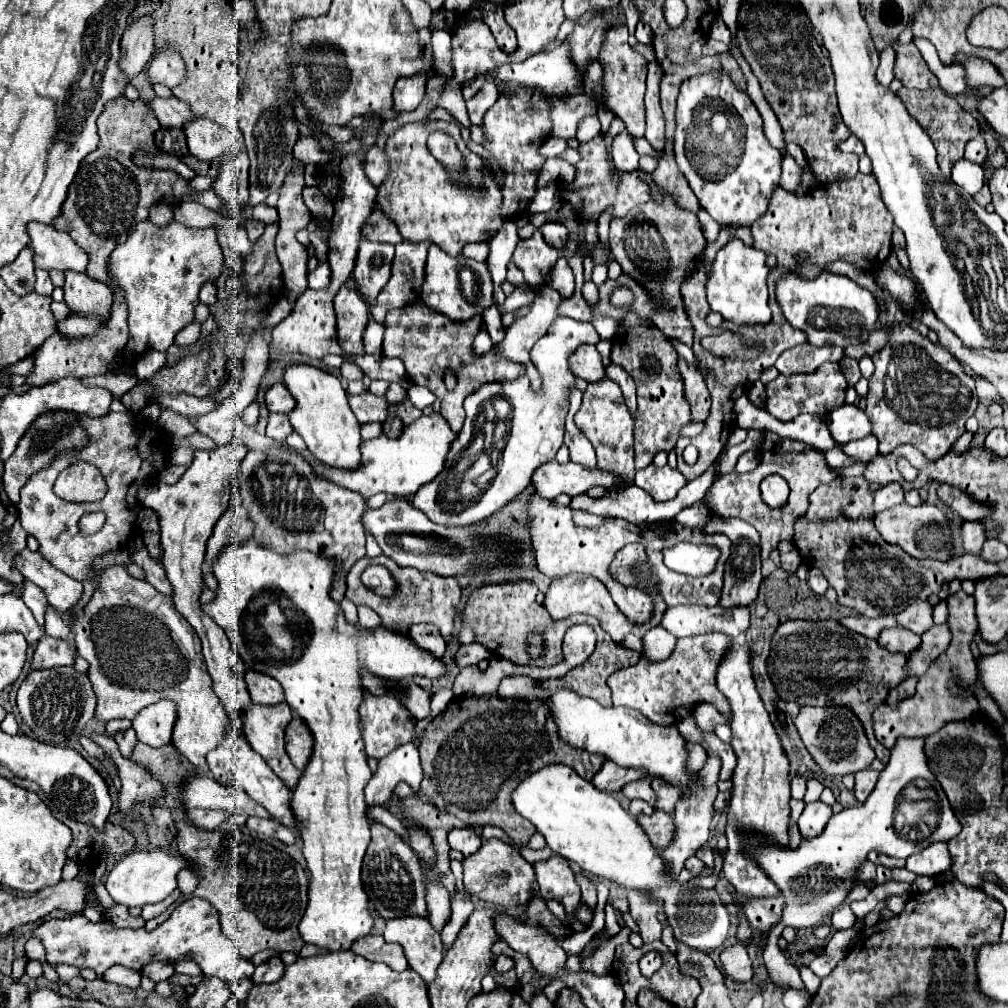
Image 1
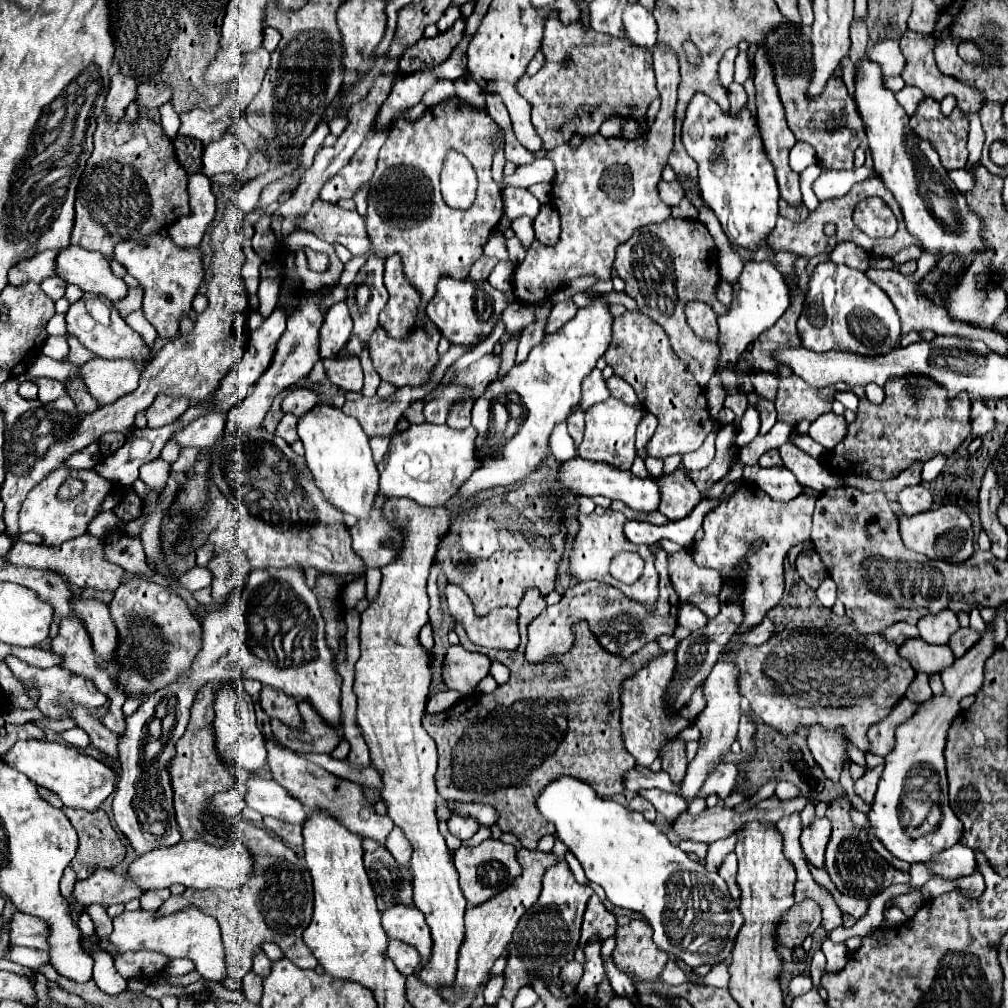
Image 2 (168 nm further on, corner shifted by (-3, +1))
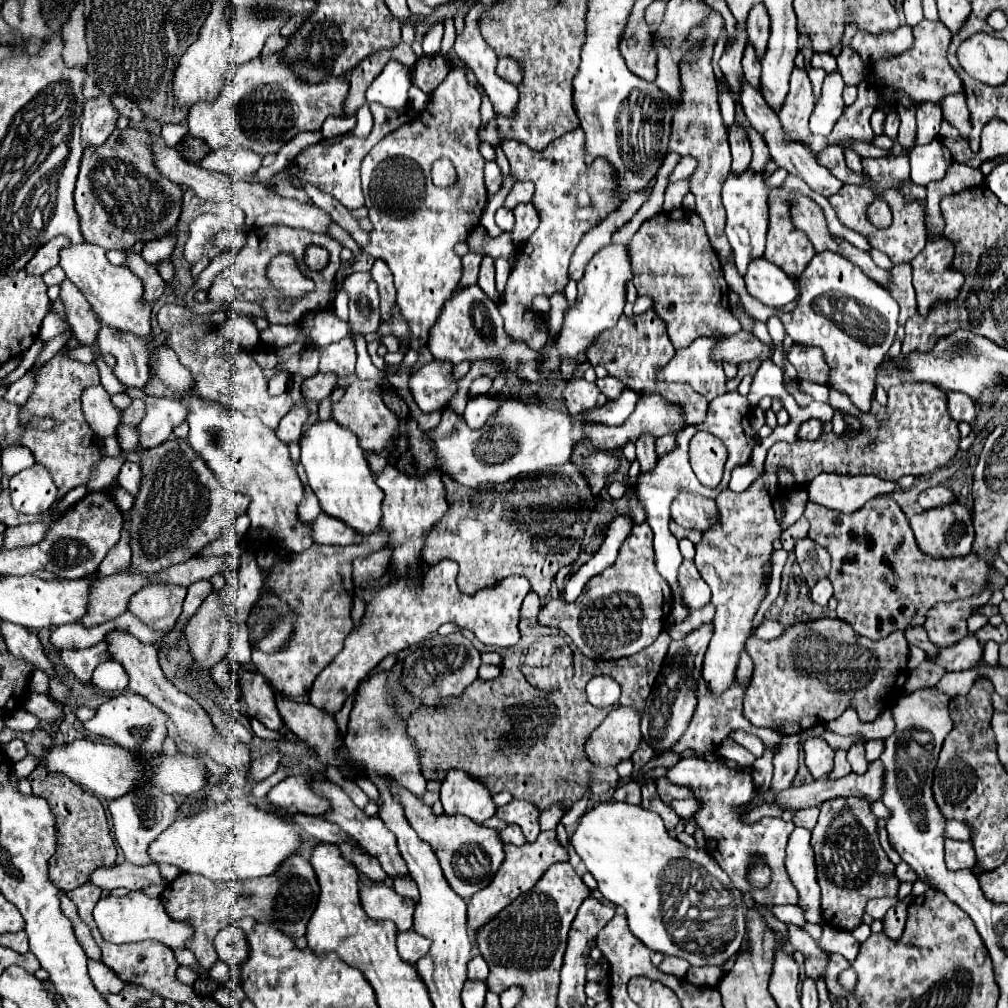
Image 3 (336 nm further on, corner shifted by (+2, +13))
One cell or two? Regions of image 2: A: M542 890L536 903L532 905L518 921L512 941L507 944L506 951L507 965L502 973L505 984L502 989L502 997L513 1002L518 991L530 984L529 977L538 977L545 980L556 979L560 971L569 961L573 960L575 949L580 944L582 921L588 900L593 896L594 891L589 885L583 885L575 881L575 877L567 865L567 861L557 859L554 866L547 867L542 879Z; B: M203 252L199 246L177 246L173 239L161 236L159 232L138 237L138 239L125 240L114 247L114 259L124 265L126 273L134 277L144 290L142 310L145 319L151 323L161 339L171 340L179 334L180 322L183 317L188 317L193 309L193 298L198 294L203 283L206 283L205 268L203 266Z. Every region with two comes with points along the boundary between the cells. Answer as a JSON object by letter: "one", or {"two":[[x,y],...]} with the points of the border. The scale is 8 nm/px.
{"A":"one","B":"one"}

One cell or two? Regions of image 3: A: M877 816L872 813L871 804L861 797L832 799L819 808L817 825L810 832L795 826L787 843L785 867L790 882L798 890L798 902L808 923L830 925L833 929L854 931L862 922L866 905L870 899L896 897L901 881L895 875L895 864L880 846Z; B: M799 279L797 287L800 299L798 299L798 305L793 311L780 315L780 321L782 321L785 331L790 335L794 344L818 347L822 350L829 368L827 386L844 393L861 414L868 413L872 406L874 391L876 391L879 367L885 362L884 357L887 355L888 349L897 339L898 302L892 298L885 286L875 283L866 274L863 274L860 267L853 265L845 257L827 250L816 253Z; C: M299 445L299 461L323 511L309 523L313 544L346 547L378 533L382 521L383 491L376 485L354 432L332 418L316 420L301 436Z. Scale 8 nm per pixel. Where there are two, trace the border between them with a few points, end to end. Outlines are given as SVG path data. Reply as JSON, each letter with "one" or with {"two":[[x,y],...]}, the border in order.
{"A":{"two":[[811,832],[810,844],[816,868],[816,880],[820,889],[820,917],[822,922]]},"B":"one","C":{"two":[[322,512],[341,520],[354,533],[356,541]]}}

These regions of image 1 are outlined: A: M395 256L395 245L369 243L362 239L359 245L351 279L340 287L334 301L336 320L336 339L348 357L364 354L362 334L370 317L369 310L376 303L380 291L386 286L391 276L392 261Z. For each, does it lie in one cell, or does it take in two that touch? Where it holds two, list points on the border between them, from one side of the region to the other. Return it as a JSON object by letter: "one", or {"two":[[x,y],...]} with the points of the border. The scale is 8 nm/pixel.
{"A":{"two":[[351,279],[352,286],[370,307]]}}

